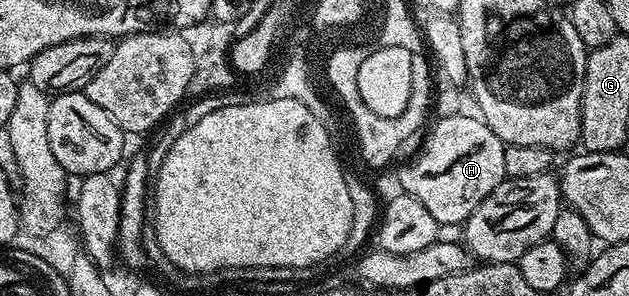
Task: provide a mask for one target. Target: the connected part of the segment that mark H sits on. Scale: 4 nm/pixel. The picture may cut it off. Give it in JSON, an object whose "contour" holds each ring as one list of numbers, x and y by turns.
{"contour":[[460,112,450,118,437,118,428,127,417,153,398,169,402,169,397,174,401,185,398,187,415,196,442,227,460,227,483,204,485,197,505,181,505,147,480,117]]}

